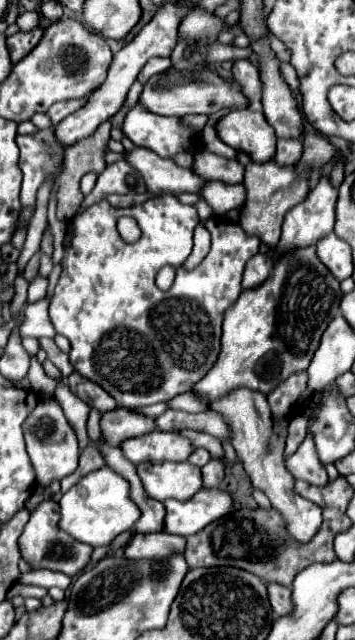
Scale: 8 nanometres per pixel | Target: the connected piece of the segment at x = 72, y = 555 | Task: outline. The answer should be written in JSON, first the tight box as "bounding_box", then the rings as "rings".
{"bounding_box":[19,500,93,576],"rings":[[[43,500],[35,508],[35,512],[31,514],[31,518],[29,518],[29,522],[27,522],[27,526],[19,538],[21,554],[33,570],[47,568],[47,570],[63,572],[67,576],[77,576],[77,572],[81,572],[89,564],[93,548],[73,540],[71,536],[65,536],[65,532],[61,532],[57,528],[57,522],[59,522],[59,504],[53,500]]]}

